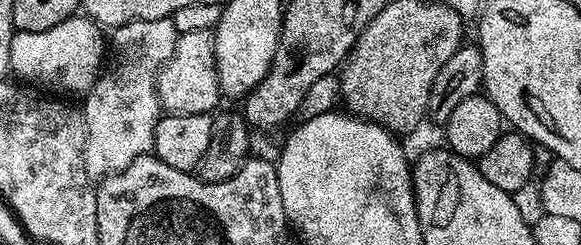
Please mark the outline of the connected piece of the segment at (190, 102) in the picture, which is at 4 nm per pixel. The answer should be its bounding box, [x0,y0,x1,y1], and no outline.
[158,31,221,114]

